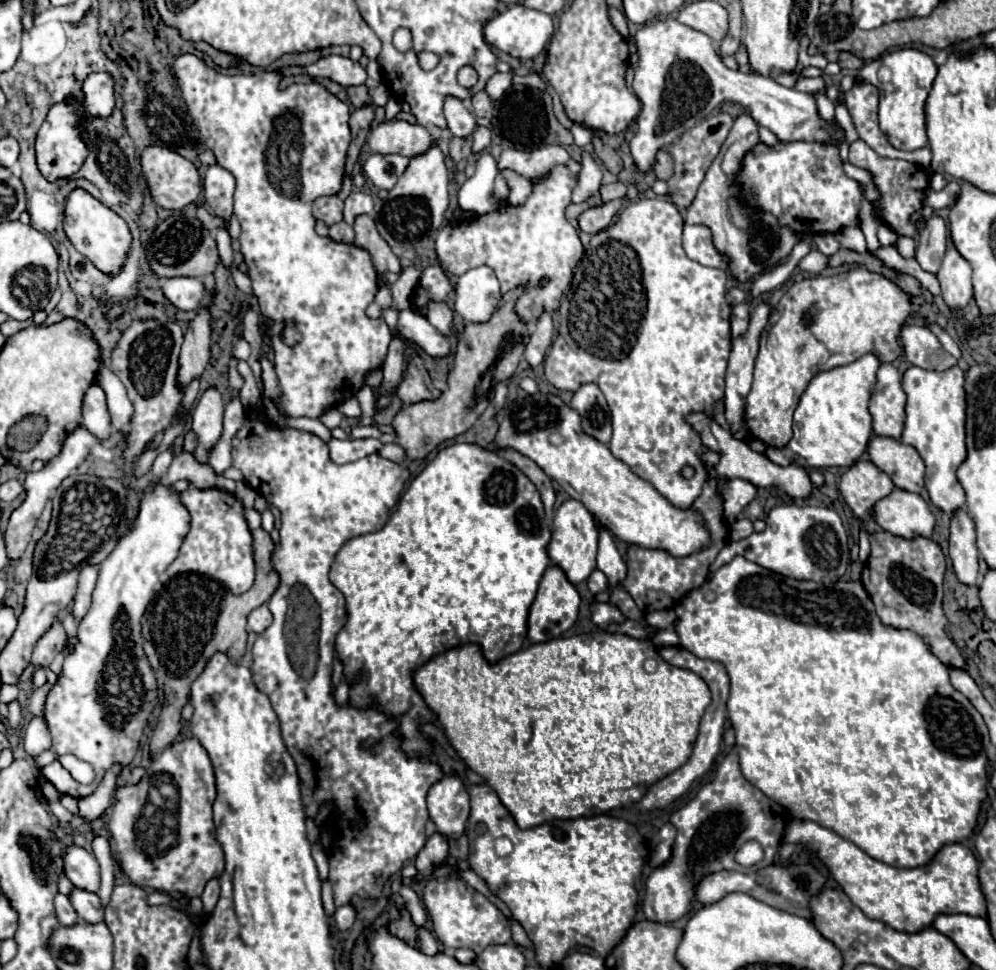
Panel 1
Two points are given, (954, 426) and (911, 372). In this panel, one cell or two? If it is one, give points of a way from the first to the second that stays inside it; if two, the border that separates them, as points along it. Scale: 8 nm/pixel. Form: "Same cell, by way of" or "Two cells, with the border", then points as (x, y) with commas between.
Same cell, by way of (912, 390)

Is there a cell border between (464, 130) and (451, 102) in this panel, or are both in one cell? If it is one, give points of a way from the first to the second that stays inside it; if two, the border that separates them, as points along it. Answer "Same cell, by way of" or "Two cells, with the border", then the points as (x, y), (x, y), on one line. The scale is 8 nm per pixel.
Same cell, by way of (468, 129)

